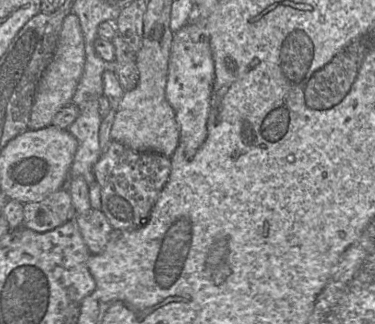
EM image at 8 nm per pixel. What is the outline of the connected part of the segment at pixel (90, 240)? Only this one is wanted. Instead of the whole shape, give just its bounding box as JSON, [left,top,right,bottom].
[72,208,113,254]

